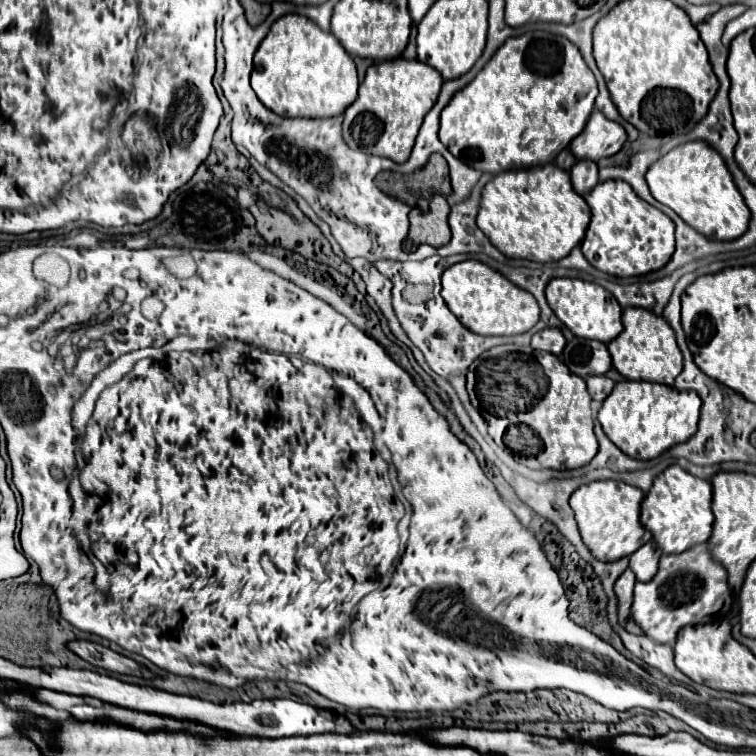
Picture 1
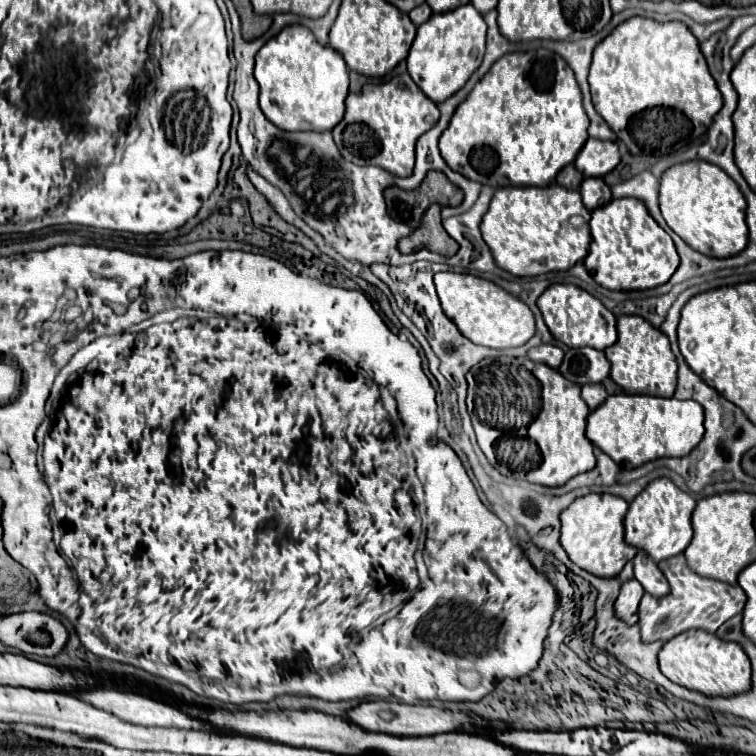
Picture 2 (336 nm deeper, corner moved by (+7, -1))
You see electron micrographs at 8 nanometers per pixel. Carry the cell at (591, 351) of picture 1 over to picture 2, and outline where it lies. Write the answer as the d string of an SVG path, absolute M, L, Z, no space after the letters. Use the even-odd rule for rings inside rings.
M584 346L570 348L560 364L560 374L568 380L584 386L590 382L602 382L610 376L610 362L606 360L602 350Z

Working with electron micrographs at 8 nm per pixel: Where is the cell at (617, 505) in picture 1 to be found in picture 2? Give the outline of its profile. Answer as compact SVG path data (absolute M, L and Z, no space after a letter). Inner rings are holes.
M586 494L574 500L562 514L562 536L560 544L568 552L570 560L578 564L582 570L594 572L602 578L616 576L626 562L630 562L638 548L626 544L624 540L624 514L628 510L628 502L614 494Z

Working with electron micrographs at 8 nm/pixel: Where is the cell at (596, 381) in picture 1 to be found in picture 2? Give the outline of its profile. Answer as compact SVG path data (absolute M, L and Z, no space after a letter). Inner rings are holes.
M586 384L582 386L582 398L590 410L596 410L608 398L608 394L602 384Z

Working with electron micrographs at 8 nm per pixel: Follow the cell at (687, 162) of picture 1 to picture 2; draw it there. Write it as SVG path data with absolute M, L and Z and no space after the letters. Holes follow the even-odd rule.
M692 160L670 166L660 178L658 202L666 224L688 246L706 256L728 258L742 252L748 244L746 200L734 180L710 162Z

